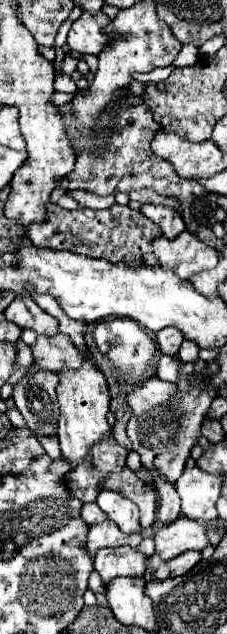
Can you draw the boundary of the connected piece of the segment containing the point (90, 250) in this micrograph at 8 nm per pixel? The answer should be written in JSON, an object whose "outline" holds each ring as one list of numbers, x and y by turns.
{"outline":[[46,204,46,220,32,222,26,228,26,236,38,248,52,250,68,250,74,254,90,256,90,258,106,258,108,262,124,262,128,256,140,256,150,250,150,244,162,236,158,226,150,222,142,212,132,210,128,206,114,204,108,210,64,210,56,204]]}

